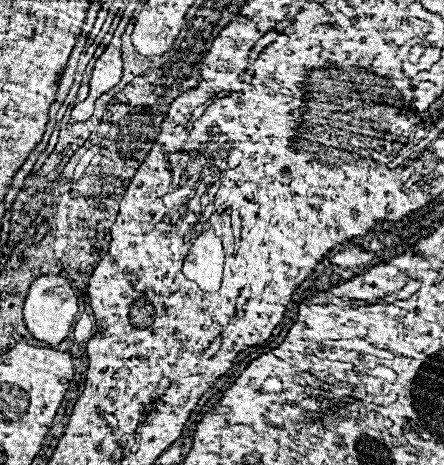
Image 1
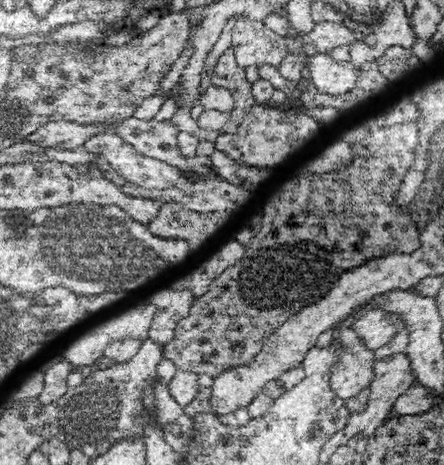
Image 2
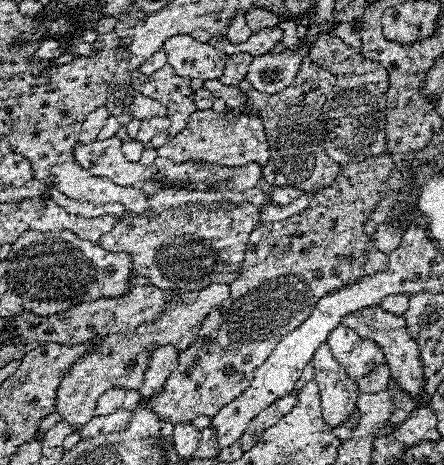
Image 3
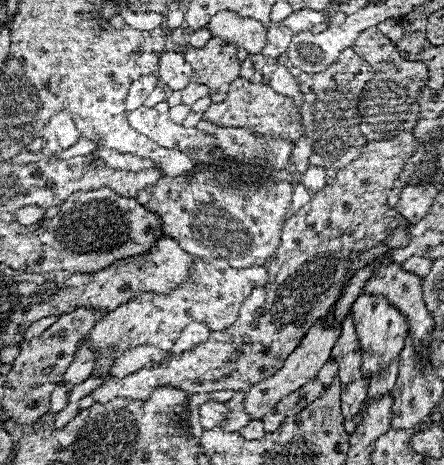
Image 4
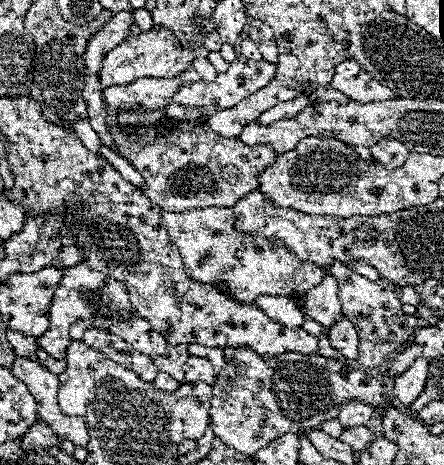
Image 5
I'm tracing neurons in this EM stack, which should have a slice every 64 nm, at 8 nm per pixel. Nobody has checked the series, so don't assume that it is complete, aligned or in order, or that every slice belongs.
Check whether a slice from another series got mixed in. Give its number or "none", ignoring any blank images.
1

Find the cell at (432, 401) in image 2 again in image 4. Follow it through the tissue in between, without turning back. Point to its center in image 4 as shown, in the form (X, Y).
(431, 443)

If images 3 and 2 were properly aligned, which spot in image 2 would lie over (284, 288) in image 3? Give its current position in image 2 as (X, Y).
(298, 257)

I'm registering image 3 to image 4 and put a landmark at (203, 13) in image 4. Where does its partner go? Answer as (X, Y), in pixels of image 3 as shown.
(153, 39)

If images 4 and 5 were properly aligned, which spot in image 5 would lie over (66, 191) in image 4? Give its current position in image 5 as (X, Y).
(349, 133)

